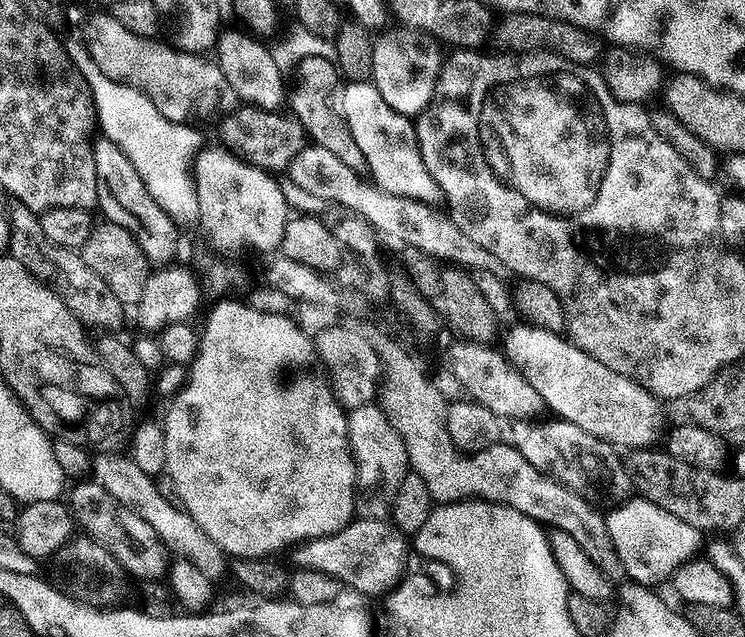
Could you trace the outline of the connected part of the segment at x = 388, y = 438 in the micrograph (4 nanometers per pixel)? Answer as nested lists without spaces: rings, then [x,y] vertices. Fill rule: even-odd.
[[[375,403],[349,411],[348,438],[352,455],[357,460],[361,511],[369,519],[387,519],[391,515],[393,502],[401,489],[401,484],[411,469],[405,442],[383,408]]]

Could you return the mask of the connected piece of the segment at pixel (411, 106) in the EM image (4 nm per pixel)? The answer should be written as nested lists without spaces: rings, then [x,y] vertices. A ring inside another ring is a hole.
[[[398,34],[379,37],[374,48],[374,70],[372,80],[376,89],[386,98],[398,114],[409,118],[416,118],[423,113],[432,100],[430,90],[436,90],[443,68],[444,53],[435,37],[427,34]],[[440,47],[440,48],[439,48]]]

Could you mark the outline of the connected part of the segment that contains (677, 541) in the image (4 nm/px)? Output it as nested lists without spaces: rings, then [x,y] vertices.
[[[630,498],[619,503],[614,512],[608,512],[606,519],[610,530],[610,540],[620,559],[623,573],[636,584],[657,586],[671,581],[676,571],[697,555],[702,533],[699,528],[674,518],[670,510],[654,506],[654,502],[643,498]]]

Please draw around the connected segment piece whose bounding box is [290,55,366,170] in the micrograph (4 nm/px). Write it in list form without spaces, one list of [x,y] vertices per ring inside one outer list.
[[[327,55],[307,56],[300,61],[298,71],[300,71],[300,77],[296,80],[296,89],[293,92],[291,89],[290,92],[291,115],[300,121],[311,143],[326,146],[326,150],[331,150],[335,156],[342,158],[346,166],[357,170],[363,169],[366,164],[364,155],[358,148],[358,142],[354,140],[354,134],[350,132],[350,126],[344,120],[344,113],[338,103],[342,76],[337,65]]]

